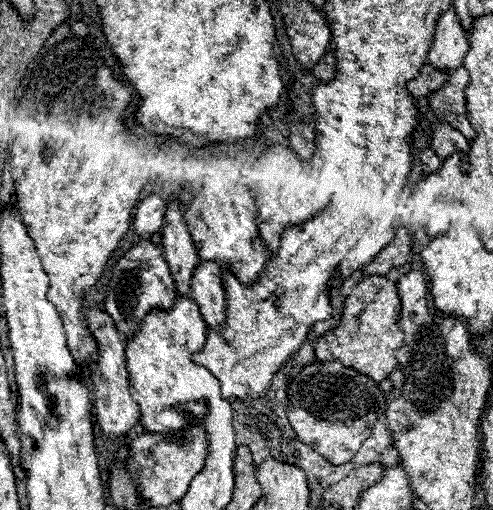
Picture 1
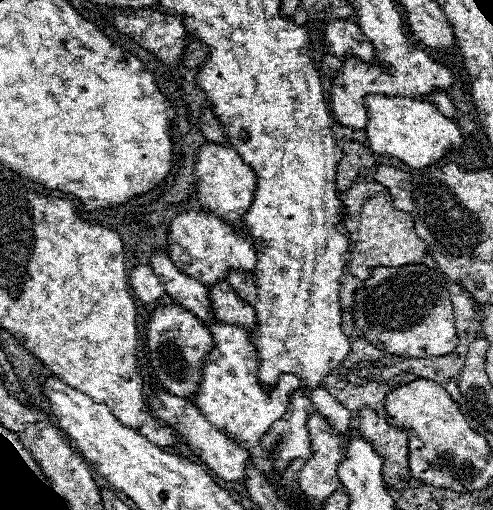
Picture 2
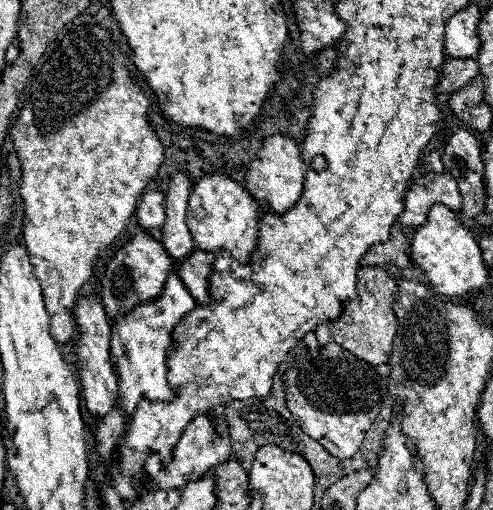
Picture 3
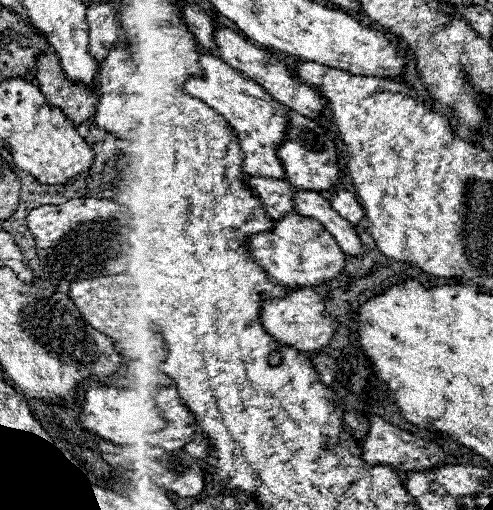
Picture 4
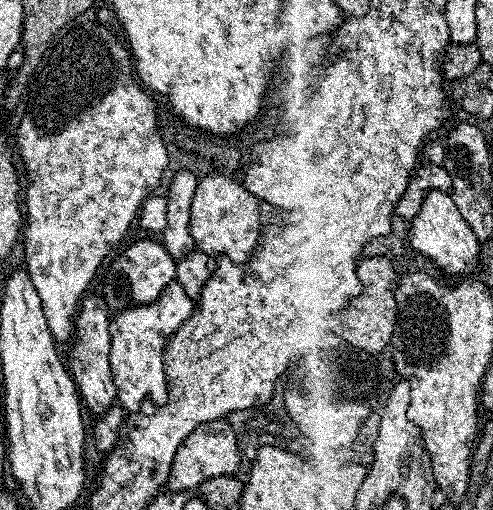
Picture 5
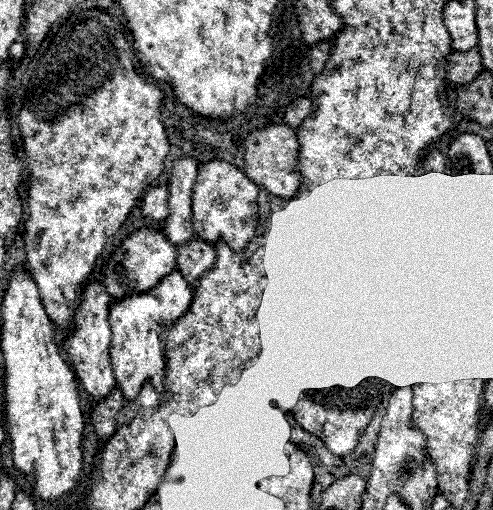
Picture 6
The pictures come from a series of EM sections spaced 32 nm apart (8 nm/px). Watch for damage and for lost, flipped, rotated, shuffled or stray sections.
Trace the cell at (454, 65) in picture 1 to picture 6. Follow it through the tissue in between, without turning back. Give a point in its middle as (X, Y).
(459, 16)

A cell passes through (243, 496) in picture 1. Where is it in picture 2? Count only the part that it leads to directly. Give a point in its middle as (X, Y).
(392, 444)

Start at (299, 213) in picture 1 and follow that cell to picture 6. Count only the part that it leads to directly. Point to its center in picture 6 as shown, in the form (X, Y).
(270, 154)

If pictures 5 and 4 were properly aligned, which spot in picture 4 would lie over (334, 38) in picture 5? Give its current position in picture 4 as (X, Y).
(357, 442)

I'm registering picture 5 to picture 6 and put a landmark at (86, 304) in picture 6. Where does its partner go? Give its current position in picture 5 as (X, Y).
(86, 313)

